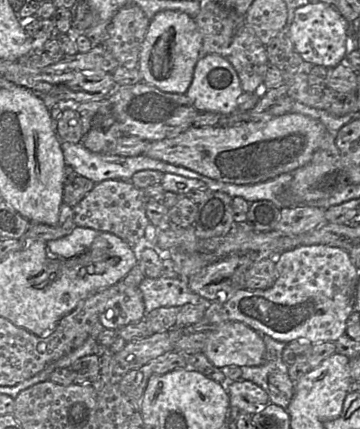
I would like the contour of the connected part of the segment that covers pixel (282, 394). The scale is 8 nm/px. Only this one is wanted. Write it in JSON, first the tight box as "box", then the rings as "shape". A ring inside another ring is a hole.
{"box":[241,334,295,409],"shape":[[[261,334],[266,347],[266,360],[260,366],[244,366],[241,380],[251,381],[264,389],[271,404],[287,409],[293,397],[295,383],[289,378],[288,365],[282,359],[282,352],[288,343],[274,340],[266,334]]]}

